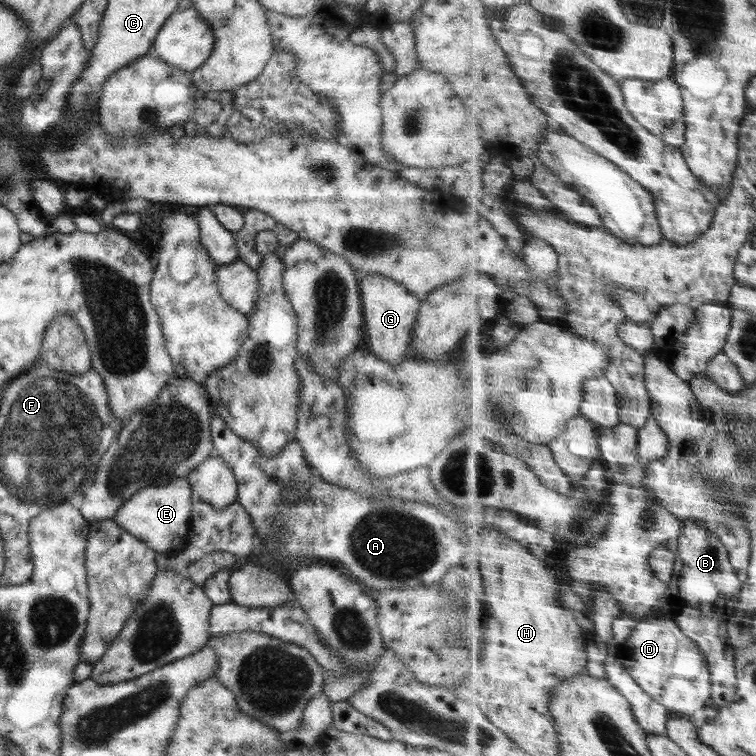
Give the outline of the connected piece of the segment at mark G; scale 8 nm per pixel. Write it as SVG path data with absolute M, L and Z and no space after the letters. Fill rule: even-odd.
M369 274L360 280L359 285L362 316L368 332L370 352L379 360L397 366L404 361L406 349L411 342L413 326L416 322L421 300L406 286L380 274Z

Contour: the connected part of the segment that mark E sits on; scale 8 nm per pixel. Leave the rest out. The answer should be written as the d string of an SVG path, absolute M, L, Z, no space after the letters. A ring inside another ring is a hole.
M178 477L160 486L146 486L122 504L113 518L122 529L145 542L154 552L164 555L186 548L191 526L191 512L194 494L186 477Z

